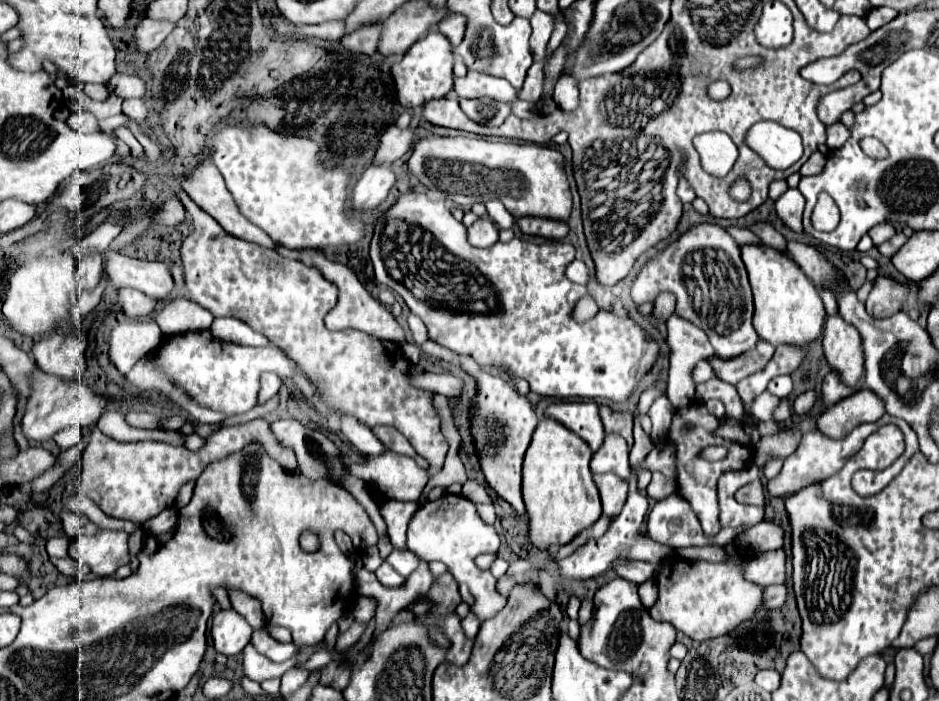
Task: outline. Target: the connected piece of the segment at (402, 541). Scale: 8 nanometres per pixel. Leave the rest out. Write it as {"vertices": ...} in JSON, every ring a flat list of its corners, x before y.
{"vertices":[[386,500,380,508,380,514,388,526,390,542,396,550,406,550,406,528,416,508,418,508,416,502,408,504,408,502,398,502,398,500]]}

